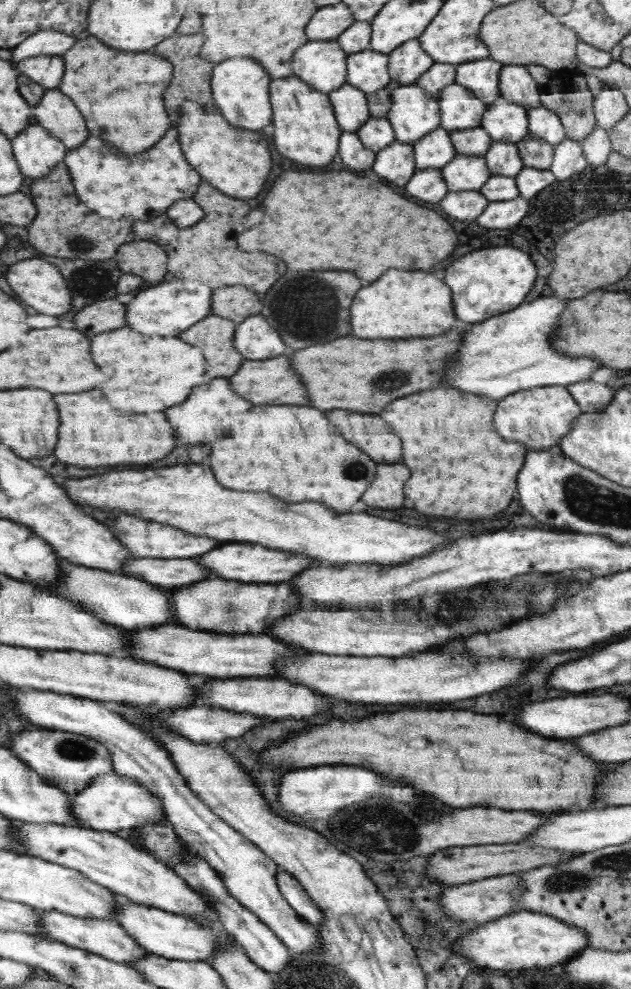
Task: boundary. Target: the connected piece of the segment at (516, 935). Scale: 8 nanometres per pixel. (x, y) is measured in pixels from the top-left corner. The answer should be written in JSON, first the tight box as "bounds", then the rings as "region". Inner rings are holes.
{"bounds":[451,911,589,972],"region":[[[518,911],[496,921],[475,926],[464,937],[460,937],[451,949],[466,957],[468,964],[476,964],[476,967],[516,972],[526,968],[546,969],[556,967],[556,964],[564,965],[588,947],[589,940],[582,934],[582,930],[546,914]]]}

